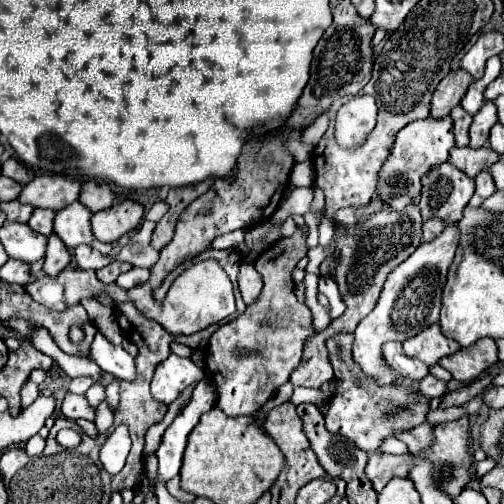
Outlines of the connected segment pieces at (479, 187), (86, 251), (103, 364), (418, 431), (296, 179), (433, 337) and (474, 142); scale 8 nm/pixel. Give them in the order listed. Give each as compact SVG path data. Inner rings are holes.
M488 170L480 172L474 182L476 182L476 192L474 192L472 200L470 200L470 206L472 206L472 208L478 208L478 206L482 206L482 202L484 202L488 196L492 196L492 194L496 192L496 186L494 186L494 180L492 180L492 176L490 176Z
M80 244L80 246L74 248L74 258L76 258L78 266L84 268L84 270L88 270L88 268L90 270L100 270L100 268L104 268L112 262L110 258L102 256L98 250L94 250L92 246L86 246L86 244Z
M100 332L96 334L86 358L96 362L104 372L114 374L116 378L134 380L134 358L122 346L110 344Z
M424 422L422 426L414 426L414 428L410 428L410 430L398 432L396 438L400 438L400 440L408 446L408 450L410 450L412 454L418 454L418 452L422 452L422 448L428 448L428 446L434 442L432 428L434 428L432 424Z
M310 160L300 162L300 164L294 166L290 182L292 182L294 186L312 186L312 182L314 182L314 174L312 174L312 172L314 172L314 170L312 170L312 162L310 162Z
M438 324L422 330L418 336L410 338L404 342L404 352L410 358L418 358L428 366L438 364L440 358L456 354L460 350L458 344L454 344L454 340L442 336Z
M486 102L478 114L474 114L474 122L470 126L470 148L482 148L488 142L490 128L496 124L496 106Z

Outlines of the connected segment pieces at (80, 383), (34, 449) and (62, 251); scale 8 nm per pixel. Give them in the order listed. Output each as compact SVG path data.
M88 376L74 378L74 380L70 380L66 392L68 392L68 394L86 394L86 390L88 390L92 384L94 384L94 380L88 378Z
M36 434L28 440L25 447L25 452L29 456L39 456L44 448L45 439L43 439L39 434Z
M48 236L48 250L44 256L44 274L46 276L58 276L70 262L70 254L68 248L62 244L62 240L58 240L58 236Z

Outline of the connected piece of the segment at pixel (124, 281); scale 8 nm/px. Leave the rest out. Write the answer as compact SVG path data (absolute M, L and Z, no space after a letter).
M132 268L132 270L124 272L124 274L120 274L116 284L128 290L128 288L134 288L138 284L144 284L148 280L148 276L150 276L150 272L146 268Z

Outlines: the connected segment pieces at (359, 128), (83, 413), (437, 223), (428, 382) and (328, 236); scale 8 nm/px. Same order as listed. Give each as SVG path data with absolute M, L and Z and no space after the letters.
M354 96L336 114L334 138L343 148L362 145L376 126L376 102L372 96Z
M64 400L62 402L62 416L70 418L70 420L94 420L94 410L88 406L86 400Z
M426 220L426 222L424 222L424 228L422 228L424 240L426 240L426 242L432 242L436 236L442 234L442 230L444 230L442 220Z
M428 374L426 378L420 380L418 384L418 392L424 394L426 398L440 398L446 392L446 384L438 378L434 378L432 374Z
M324 216L319 226L319 245L326 248L332 241L335 223Z

